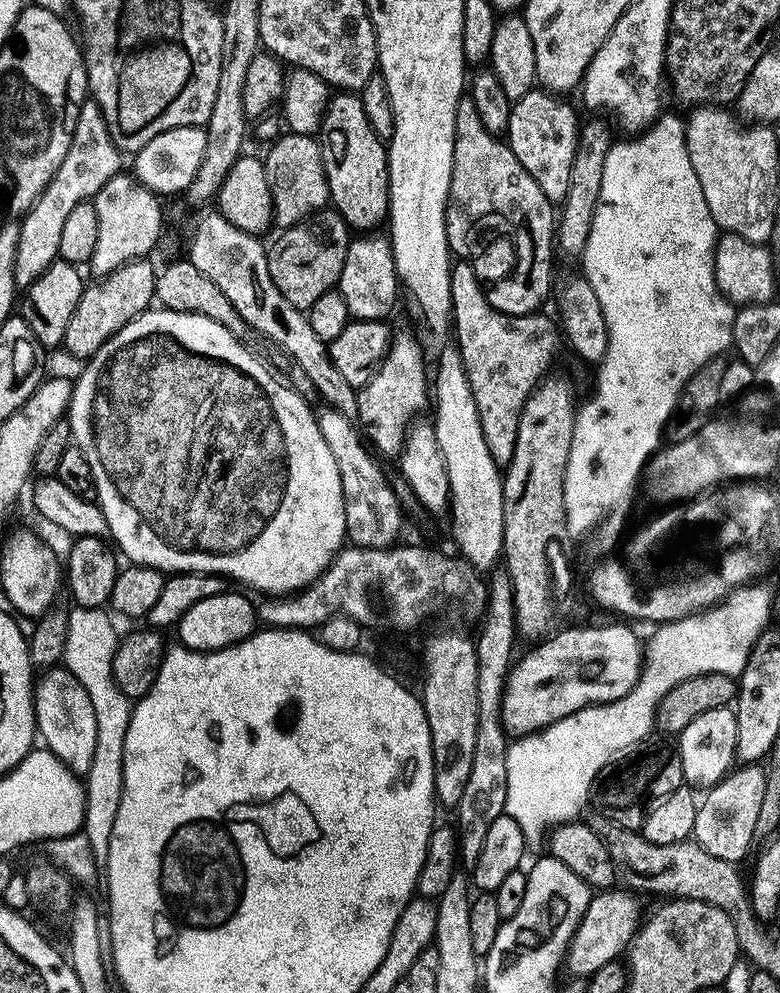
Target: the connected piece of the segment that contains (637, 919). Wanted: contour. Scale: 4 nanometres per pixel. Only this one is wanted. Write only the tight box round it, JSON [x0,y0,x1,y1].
[564,889,642,977]

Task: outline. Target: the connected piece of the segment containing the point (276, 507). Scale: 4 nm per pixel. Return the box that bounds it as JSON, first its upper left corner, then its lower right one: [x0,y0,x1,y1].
[66,306,346,598]

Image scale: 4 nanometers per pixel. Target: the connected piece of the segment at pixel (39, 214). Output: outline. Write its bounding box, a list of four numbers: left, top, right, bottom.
[13,100,122,289]

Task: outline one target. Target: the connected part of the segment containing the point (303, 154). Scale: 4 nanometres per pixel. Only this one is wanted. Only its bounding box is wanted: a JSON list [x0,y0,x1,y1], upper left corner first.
[266,134,329,230]

